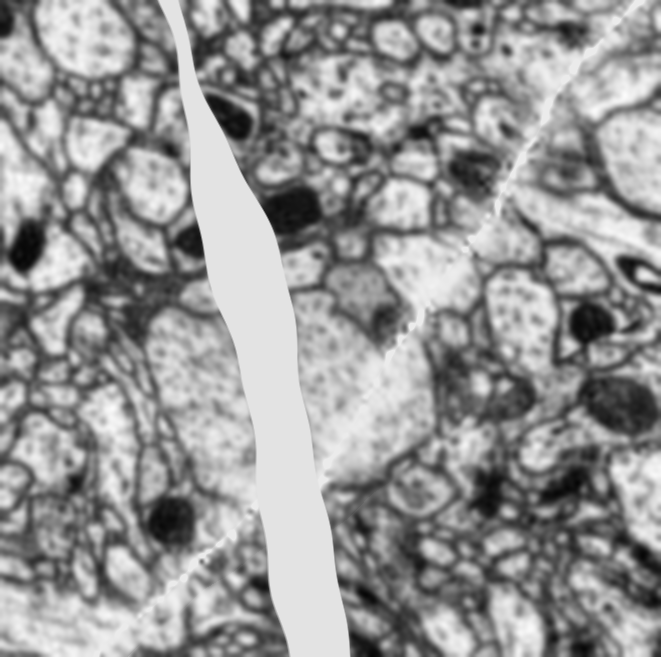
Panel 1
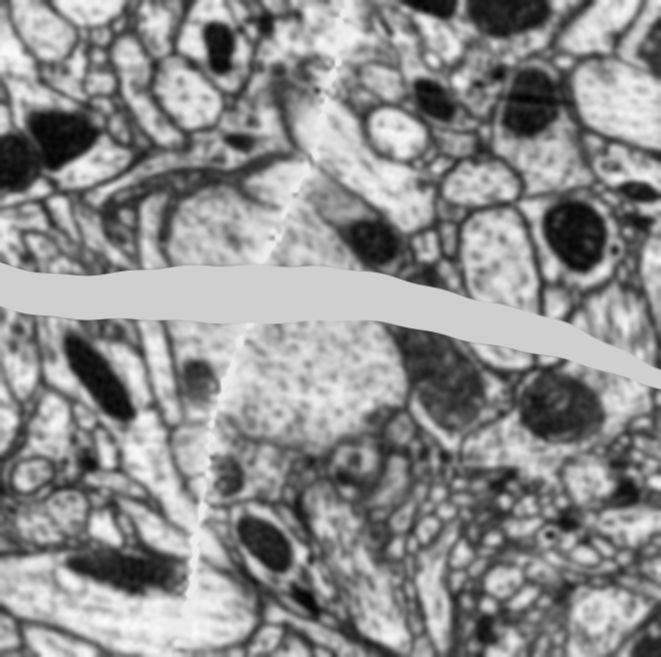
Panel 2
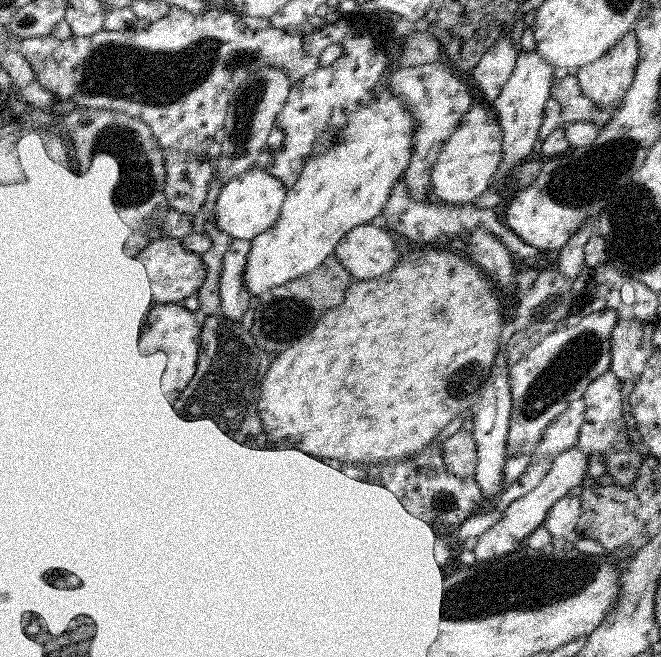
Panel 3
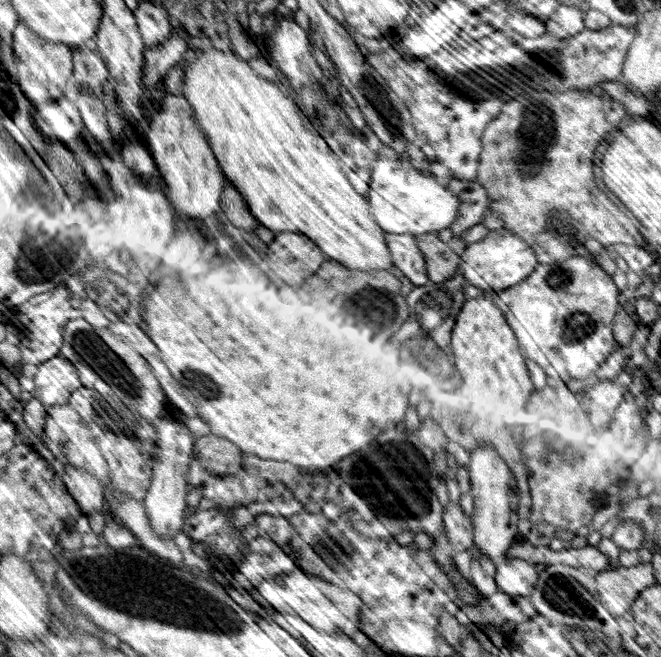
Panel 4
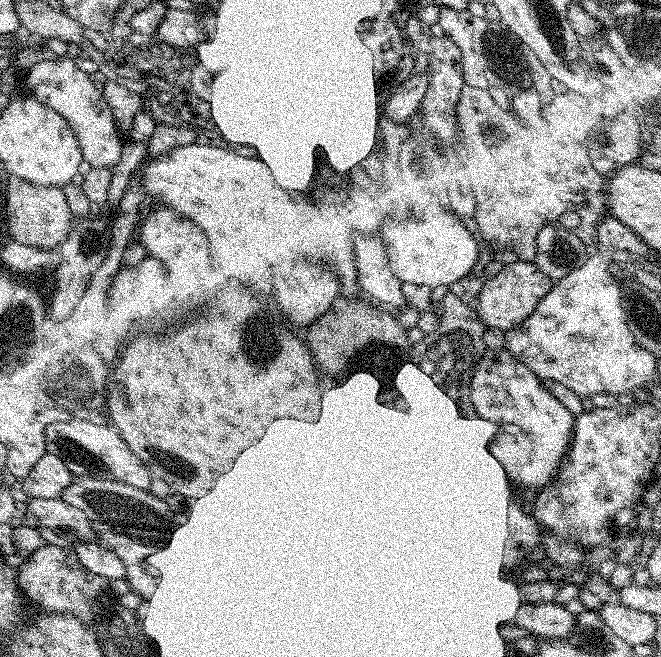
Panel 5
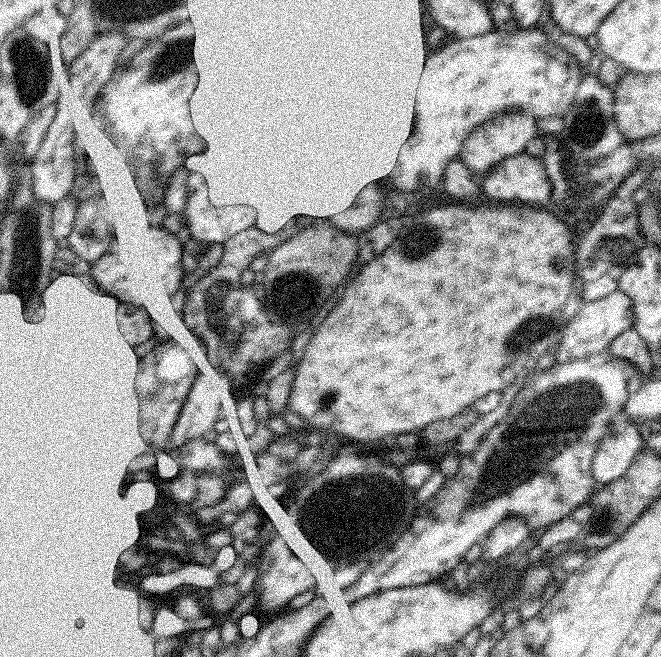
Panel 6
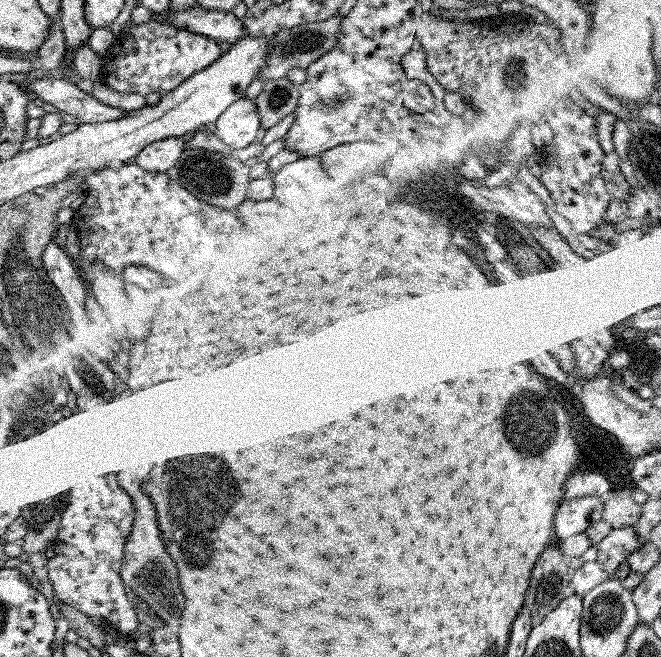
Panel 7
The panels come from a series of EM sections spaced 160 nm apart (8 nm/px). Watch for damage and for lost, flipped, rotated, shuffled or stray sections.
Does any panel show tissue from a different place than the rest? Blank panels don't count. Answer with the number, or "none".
7

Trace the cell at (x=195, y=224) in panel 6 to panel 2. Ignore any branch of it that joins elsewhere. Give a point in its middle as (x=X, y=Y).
(x=394, y=133)

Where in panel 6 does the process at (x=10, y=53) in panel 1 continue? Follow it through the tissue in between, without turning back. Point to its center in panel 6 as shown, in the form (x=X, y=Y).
(x=643, y=105)

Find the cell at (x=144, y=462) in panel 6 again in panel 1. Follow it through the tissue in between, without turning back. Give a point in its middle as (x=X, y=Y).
(x=523, y=312)

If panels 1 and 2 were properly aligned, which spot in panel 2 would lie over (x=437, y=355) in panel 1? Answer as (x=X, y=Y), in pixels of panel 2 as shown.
(x=409, y=335)

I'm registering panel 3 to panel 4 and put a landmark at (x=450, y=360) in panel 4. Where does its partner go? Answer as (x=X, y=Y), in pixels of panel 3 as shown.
(x=200, y=381)

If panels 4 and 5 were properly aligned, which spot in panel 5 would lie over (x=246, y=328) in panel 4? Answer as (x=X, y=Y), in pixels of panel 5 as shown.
(x=227, y=413)

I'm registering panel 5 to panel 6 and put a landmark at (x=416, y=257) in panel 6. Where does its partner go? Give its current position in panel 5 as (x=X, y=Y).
(x=256, y=354)

